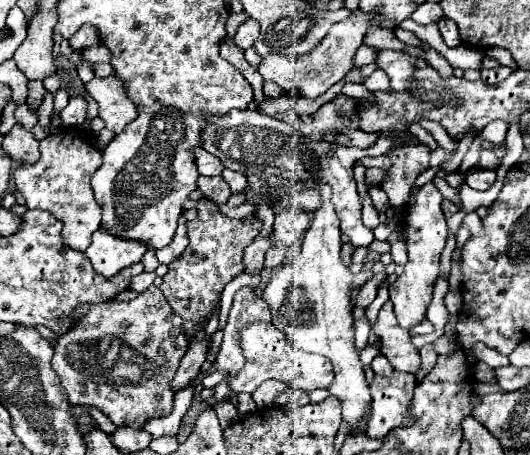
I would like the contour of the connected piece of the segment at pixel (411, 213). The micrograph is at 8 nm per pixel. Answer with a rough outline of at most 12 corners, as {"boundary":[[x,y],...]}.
{"boundary":[[430,181],[404,211],[408,263],[388,287],[404,329],[426,317],[448,229]]}

